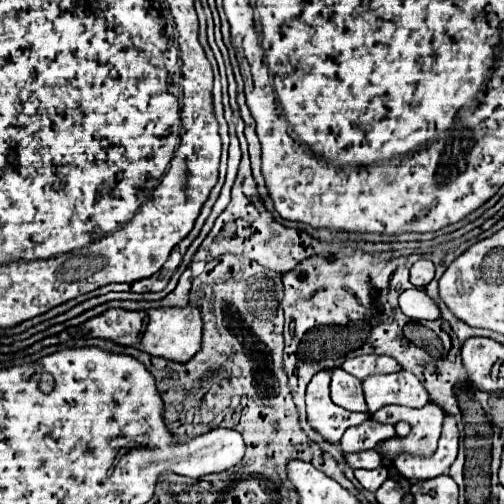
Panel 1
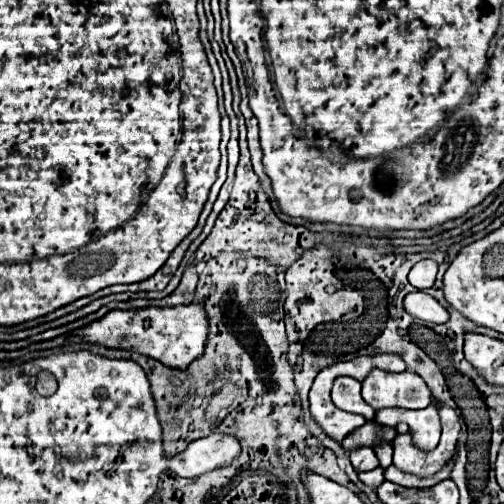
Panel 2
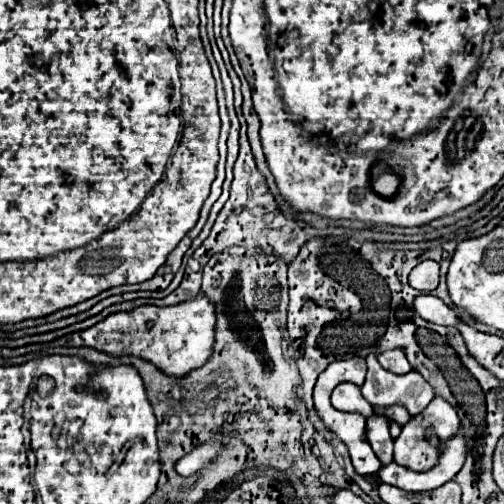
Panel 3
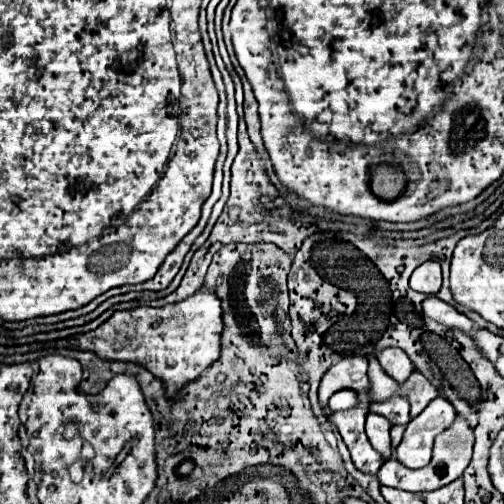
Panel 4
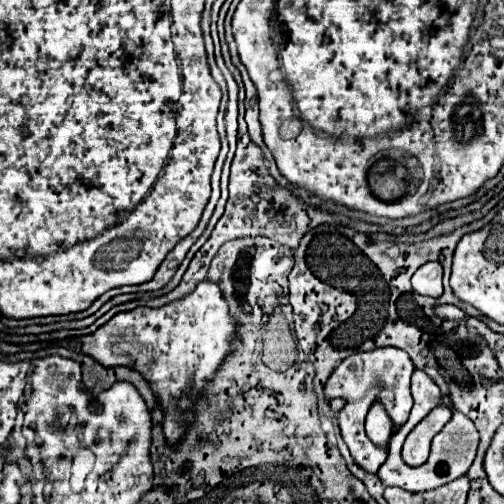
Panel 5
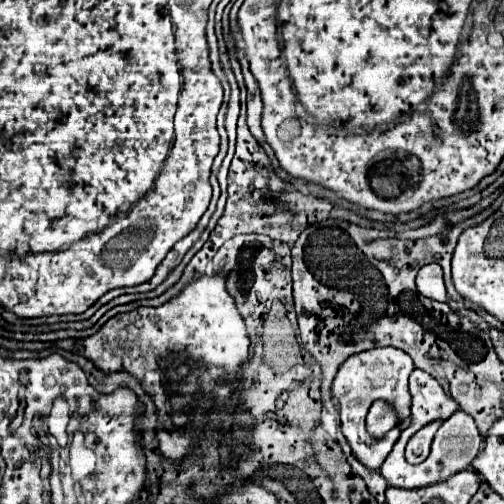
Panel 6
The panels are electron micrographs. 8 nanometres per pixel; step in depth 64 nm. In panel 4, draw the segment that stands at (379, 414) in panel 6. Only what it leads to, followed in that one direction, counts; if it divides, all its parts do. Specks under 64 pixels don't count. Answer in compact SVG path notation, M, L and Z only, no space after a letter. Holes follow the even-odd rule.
M368 414L366 418L366 434L370 438L370 444L376 452L382 454L384 460L392 456L392 442L390 442L390 422L384 416L378 414Z

